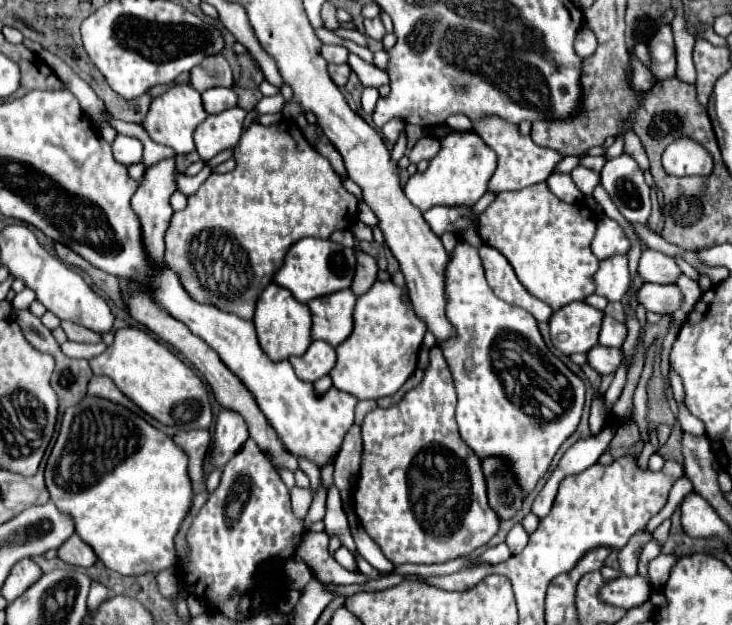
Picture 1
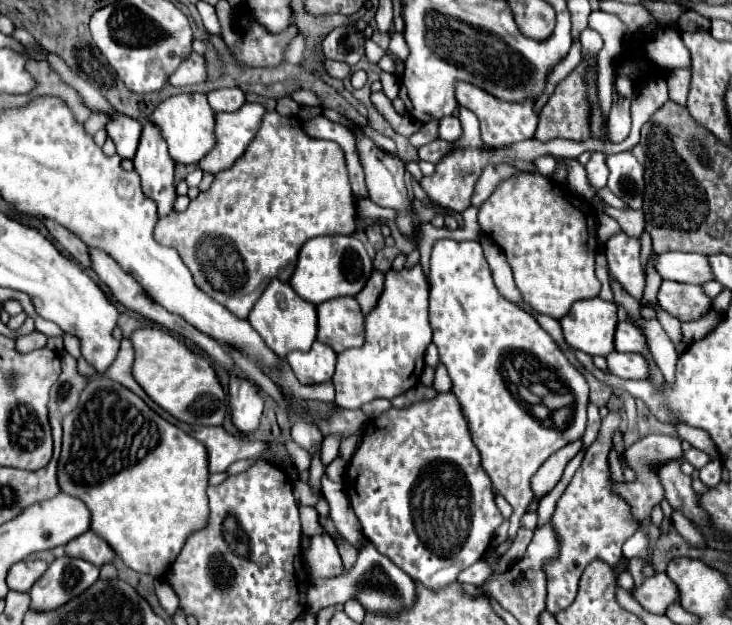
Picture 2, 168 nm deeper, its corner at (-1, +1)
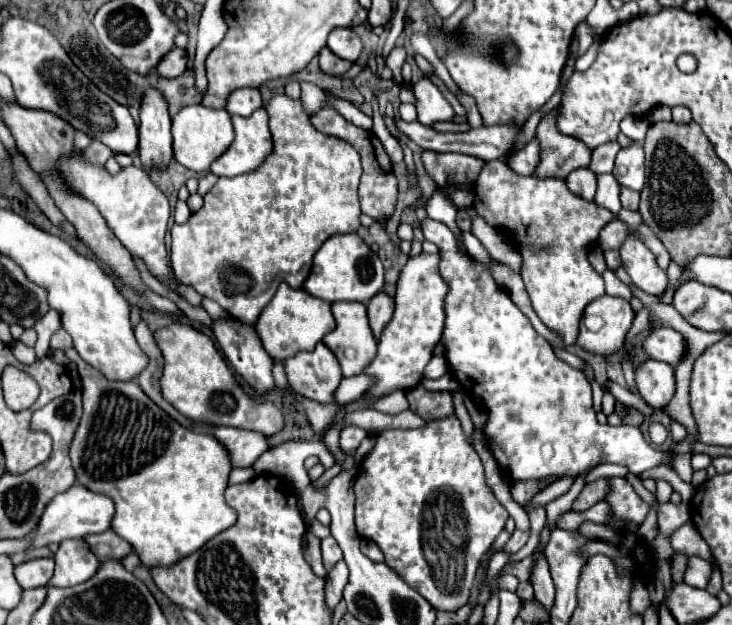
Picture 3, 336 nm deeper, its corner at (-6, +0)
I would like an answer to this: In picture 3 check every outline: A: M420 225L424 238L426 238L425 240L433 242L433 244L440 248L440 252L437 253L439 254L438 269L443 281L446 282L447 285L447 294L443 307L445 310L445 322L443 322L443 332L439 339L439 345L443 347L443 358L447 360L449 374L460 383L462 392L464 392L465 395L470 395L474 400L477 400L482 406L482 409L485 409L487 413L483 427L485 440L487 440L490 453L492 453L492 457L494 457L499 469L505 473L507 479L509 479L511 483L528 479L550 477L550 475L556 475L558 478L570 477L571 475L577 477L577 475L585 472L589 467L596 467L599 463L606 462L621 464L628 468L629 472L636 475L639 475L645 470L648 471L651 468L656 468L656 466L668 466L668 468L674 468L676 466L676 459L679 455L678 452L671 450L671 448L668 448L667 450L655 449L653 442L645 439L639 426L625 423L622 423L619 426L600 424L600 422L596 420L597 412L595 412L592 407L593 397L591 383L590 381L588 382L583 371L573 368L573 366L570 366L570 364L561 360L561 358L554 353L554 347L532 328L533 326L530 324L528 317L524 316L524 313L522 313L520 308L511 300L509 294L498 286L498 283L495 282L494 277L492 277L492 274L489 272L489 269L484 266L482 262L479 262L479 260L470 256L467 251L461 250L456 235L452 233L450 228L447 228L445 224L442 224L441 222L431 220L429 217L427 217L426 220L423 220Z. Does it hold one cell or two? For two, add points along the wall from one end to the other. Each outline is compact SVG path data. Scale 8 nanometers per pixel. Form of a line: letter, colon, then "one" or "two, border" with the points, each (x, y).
A: one

